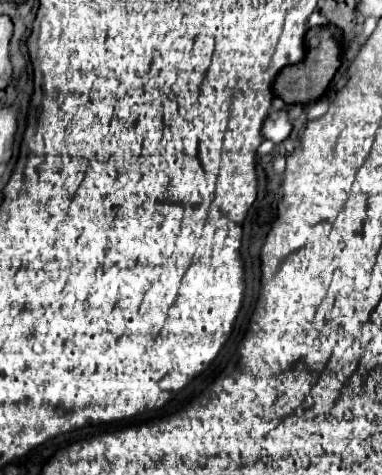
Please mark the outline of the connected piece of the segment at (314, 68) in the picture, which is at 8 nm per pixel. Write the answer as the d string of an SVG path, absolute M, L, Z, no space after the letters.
M323 25L323 27L313 27L305 33L305 57L303 57L303 61L281 69L281 73L273 81L275 97L283 99L289 105L295 105L295 103L307 105L307 103L317 101L327 91L327 87L341 63L339 45L335 41L335 31L339 31L339 29Z

